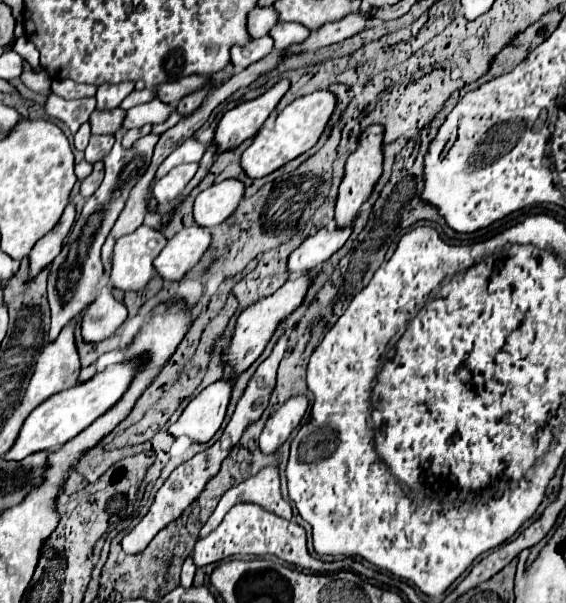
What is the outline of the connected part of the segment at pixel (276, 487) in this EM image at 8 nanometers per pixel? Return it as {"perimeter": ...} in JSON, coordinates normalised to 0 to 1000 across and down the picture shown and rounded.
{"perimeter":[[[466,774],[449,791],[428,798],[424,804],[403,811],[364,871],[353,881],[353,891],[371,887],[396,861],[396,854],[420,834],[452,834],[477,851],[488,851],[498,861],[516,861],[516,841],[495,821],[495,788],[491,774]]]}

